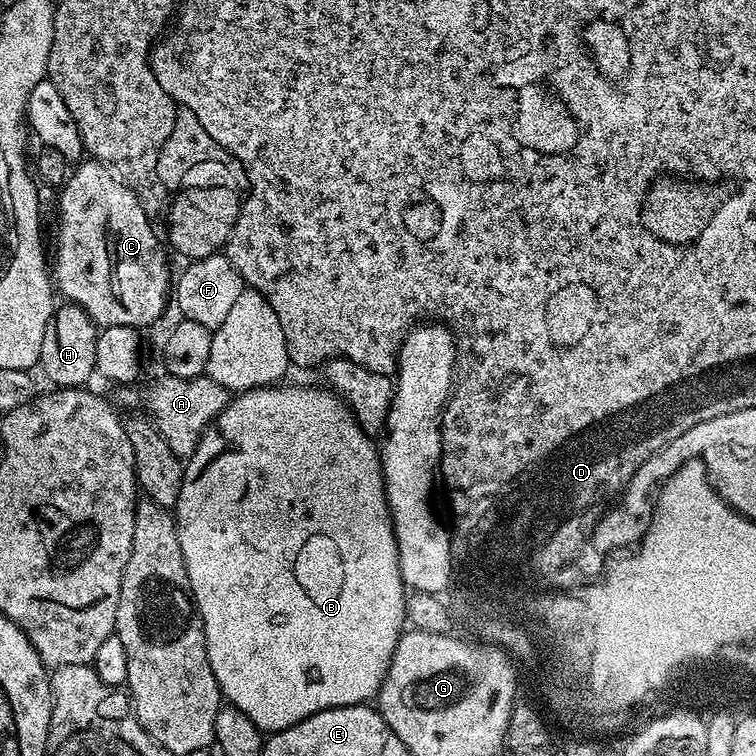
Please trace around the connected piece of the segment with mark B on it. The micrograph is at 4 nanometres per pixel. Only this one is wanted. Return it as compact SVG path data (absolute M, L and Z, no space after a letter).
M269 386L266 388L250 388L247 392L233 395L229 399L227 406L222 410L222 414L216 419L216 423L204 431L204 436L198 442L198 446L187 457L184 464L184 481L180 497L174 509L176 517L176 529L178 530L178 542L182 546L182 558L186 562L186 574L190 578L190 590L192 600L196 604L198 614L202 618L202 626L206 634L206 654L210 658L210 670L220 687L221 697L231 707L242 710L254 726L258 726L261 733L271 734L281 732L314 714L318 714L327 708L341 708L351 704L363 704L371 701L379 693L384 675L388 673L388 667L392 661L400 637L406 628L406 585L400 573L400 555L396 545L396 532L392 528L392 513L388 506L388 497L384 494L384 469L382 467L382 456L372 445L373 437L361 428L359 422L353 415L352 409L346 405L344 400L327 387L322 388L284 388L285 386Z

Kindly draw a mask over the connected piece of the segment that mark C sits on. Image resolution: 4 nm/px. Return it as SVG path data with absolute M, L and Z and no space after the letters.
M88 158L88 159L85 159L83 162L77 163L75 165L75 167L73 167L71 169L68 179L64 181L62 187L59 189L59 192L58 192L58 207L59 206L60 206L60 237L58 237L56 240L56 261L54 261L54 262L51 261L51 264L50 264L50 275L54 281L55 291L57 293L59 293L59 295L61 292L61 294L64 295L63 299L65 301L74 302L82 310L86 310L86 314L101 329L108 328L108 327L126 326L126 327L132 327L137 330L144 330L144 327L146 327L147 324L154 323L155 320L158 319L159 316L163 314L164 307L166 307L167 304L170 304L170 280L169 280L169 284L168 284L168 260L166 257L164 257L165 245L162 243L162 240L161 240L162 245L160 245L160 240L158 237L156 237L156 232L154 229L152 229L151 222L148 221L148 219L150 219L149 213L146 211L144 205L141 204L139 196L137 196L136 193L133 192L132 189L129 188L128 185L125 184L124 181L120 179L120 177L115 176L115 174L112 173L112 171L110 169L108 169L107 164L101 164L99 160L94 160L94 159Z

